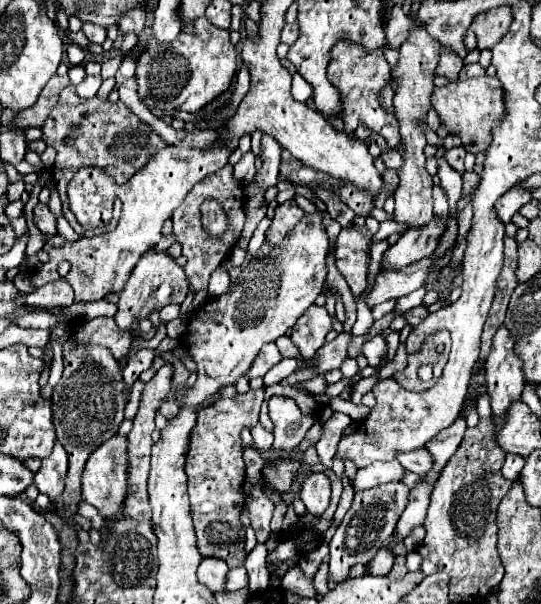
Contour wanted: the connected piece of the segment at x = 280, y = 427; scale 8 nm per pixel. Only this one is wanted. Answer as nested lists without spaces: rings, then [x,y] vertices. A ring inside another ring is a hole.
[[[271,398],[269,416],[274,423],[273,448],[279,452],[291,452],[299,446],[307,430],[317,422],[317,416],[303,414],[291,398]]]

